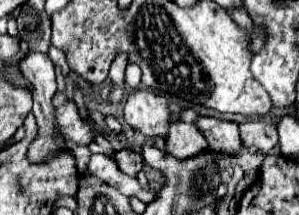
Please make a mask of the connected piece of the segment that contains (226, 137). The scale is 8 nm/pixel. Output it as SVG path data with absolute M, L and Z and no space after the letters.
M199 117L197 127L201 127L209 147L213 153L237 155L243 149L243 141L239 135L239 125L233 121L221 121L213 117Z

